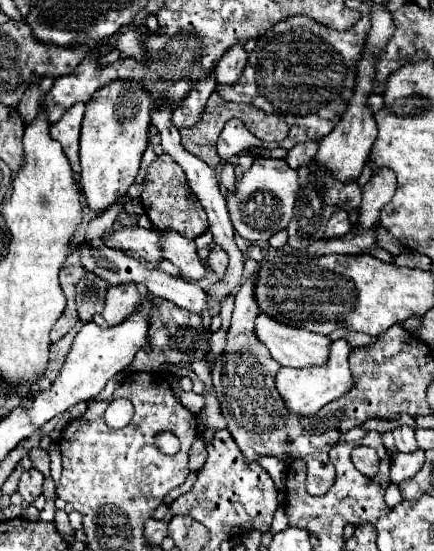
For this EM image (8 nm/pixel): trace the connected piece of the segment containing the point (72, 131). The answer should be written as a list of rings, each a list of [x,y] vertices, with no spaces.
[[[85,103],[73,105],[55,125],[51,125],[49,135],[57,139],[71,163],[71,169],[75,173],[75,181],[81,179],[81,167],[79,167],[79,133],[81,133],[81,121],[85,113]]]

